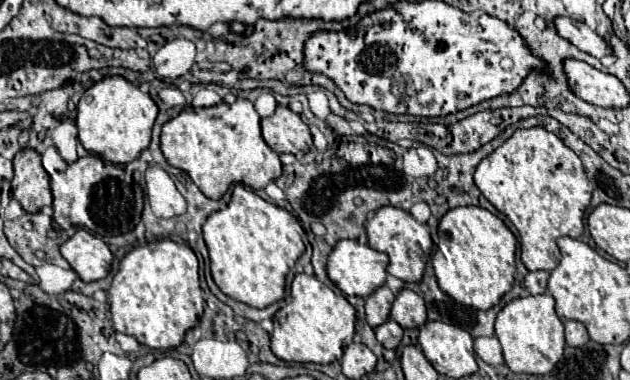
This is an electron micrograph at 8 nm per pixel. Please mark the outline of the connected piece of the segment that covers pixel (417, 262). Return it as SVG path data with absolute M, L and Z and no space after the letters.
M381 207L375 211L375 217L367 221L365 225L367 229L367 237L369 237L369 245L381 253L389 255L389 267L387 273L399 277L401 281L421 281L423 271L425 271L425 263L431 255L431 235L429 235L429 227L423 223L417 223L411 213L397 209L397 207Z

